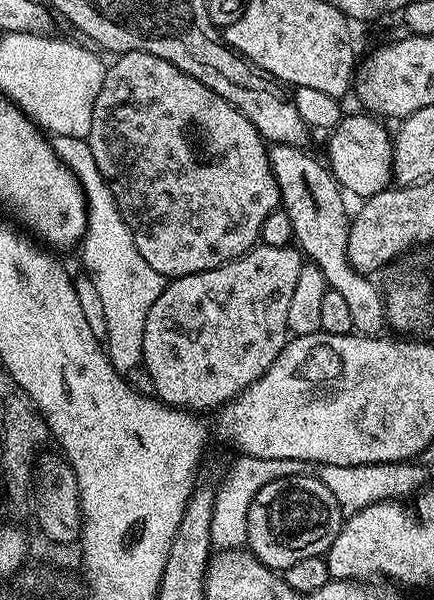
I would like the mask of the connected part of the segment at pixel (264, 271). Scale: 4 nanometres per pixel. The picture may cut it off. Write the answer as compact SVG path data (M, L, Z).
M258 244L219 268L166 281L143 326L141 361L154 381L154 395L169 406L190 412L213 412L233 401L255 379L263 376L290 337L287 308L291 308L291 295L302 265L302 253L292 245Z

